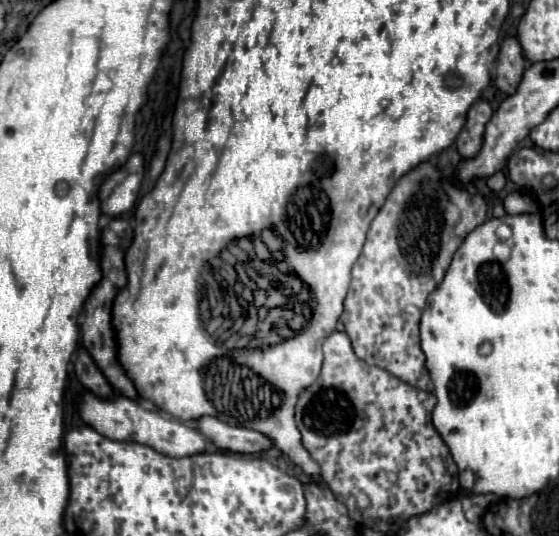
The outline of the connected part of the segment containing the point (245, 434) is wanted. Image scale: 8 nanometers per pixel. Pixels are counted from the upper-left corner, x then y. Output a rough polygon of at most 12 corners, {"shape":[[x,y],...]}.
{"shape":[[202,417],[198,429],[218,449],[252,455],[274,441],[264,433]]}

